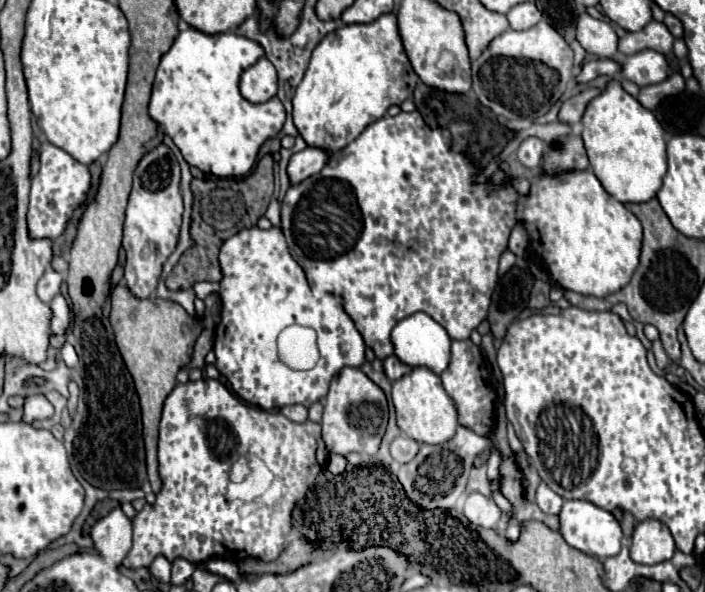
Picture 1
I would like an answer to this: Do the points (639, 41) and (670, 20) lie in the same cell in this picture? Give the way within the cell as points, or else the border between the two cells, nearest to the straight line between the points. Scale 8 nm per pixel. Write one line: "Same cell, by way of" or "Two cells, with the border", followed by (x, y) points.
Two cells, with the border (663, 22), (669, 27), (670, 33), (672, 33), (672, 35), (675, 38)

